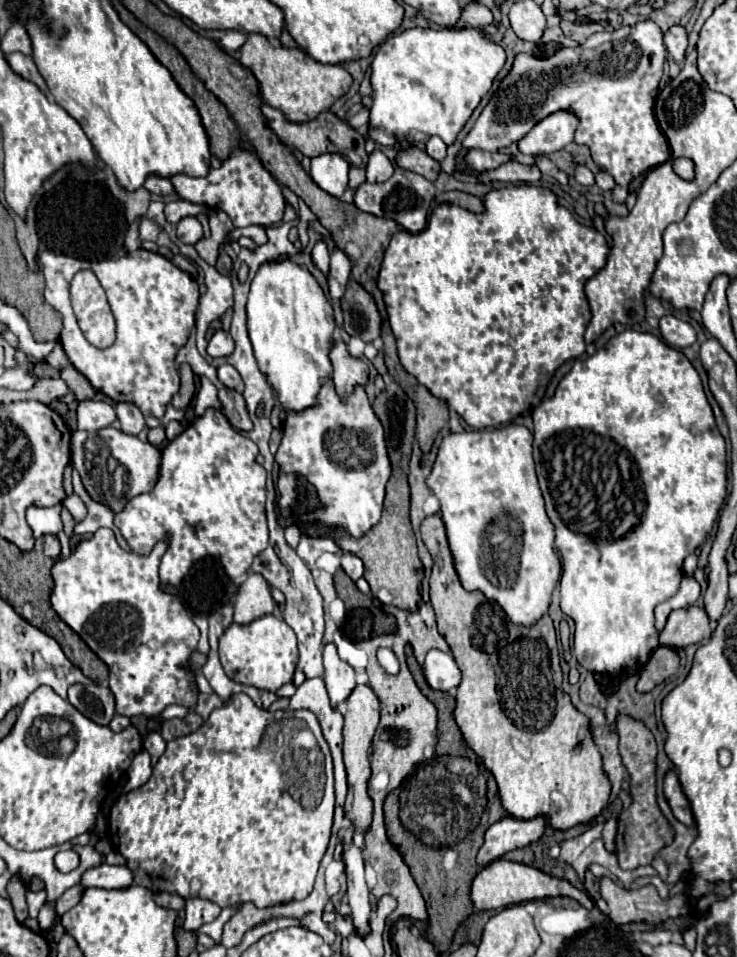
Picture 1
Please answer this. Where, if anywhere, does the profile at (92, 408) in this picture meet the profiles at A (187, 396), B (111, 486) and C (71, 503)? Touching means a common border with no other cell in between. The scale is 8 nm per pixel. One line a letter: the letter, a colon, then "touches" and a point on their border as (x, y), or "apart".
A: apart
B: touches (97, 430)
C: apart

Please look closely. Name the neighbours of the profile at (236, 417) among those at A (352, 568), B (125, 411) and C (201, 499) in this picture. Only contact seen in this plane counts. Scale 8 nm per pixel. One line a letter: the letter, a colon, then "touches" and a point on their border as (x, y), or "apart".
A: apart
B: apart
C: touches (231, 424)

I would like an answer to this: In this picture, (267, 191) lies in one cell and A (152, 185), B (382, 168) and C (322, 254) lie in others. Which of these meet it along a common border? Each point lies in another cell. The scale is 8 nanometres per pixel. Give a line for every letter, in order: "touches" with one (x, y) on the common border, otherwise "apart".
A: touches (174, 186)
B: apart
C: apart

